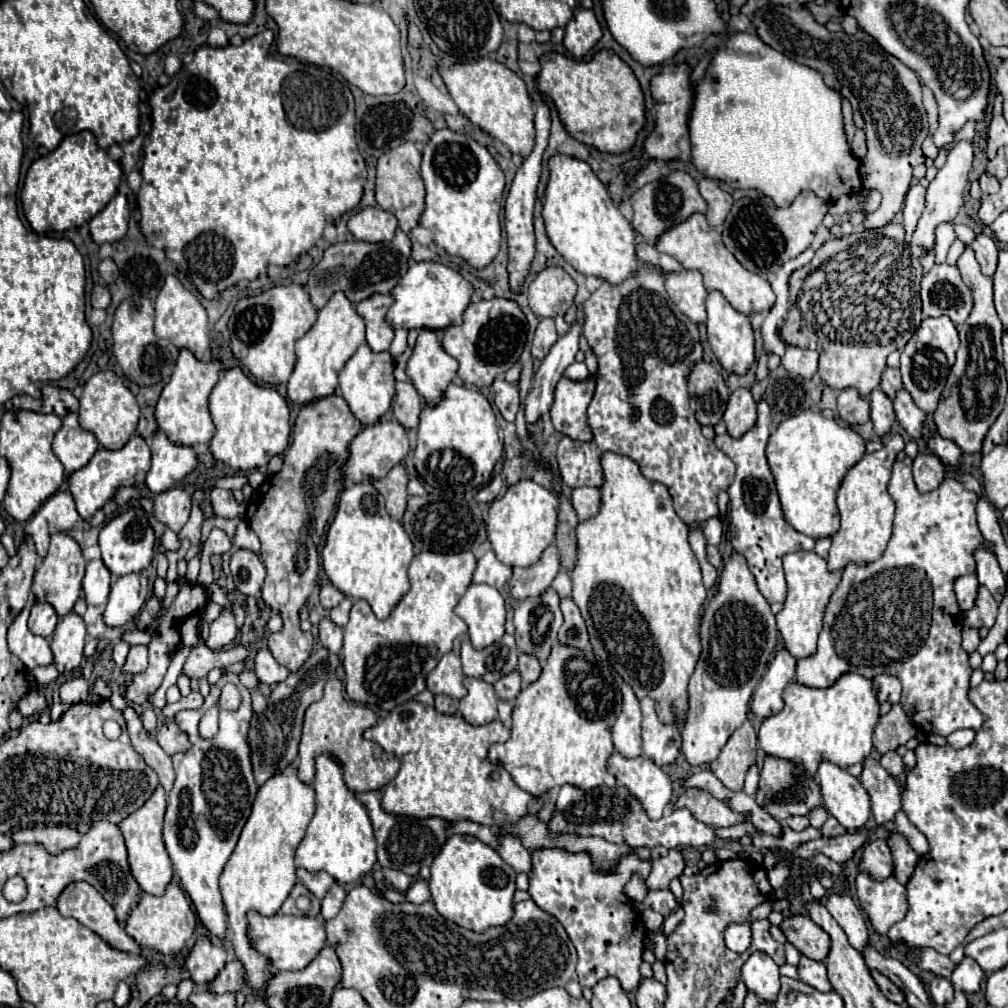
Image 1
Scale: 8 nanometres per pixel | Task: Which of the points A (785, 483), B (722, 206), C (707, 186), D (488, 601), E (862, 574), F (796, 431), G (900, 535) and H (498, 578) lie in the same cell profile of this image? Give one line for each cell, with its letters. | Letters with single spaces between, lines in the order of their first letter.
A F
B C
D
E G
H

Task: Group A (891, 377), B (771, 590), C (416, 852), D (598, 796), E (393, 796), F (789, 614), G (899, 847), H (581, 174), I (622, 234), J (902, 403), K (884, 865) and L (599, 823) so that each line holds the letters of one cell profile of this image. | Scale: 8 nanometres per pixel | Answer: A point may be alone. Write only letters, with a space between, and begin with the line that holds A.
A
B
C
D L
E
F
G
H I
J
K

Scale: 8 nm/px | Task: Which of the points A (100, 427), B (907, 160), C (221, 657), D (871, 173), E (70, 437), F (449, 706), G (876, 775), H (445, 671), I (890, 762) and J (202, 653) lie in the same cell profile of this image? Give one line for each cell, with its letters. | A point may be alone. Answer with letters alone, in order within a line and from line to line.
A
B D
C J
E
F
G
H
I

